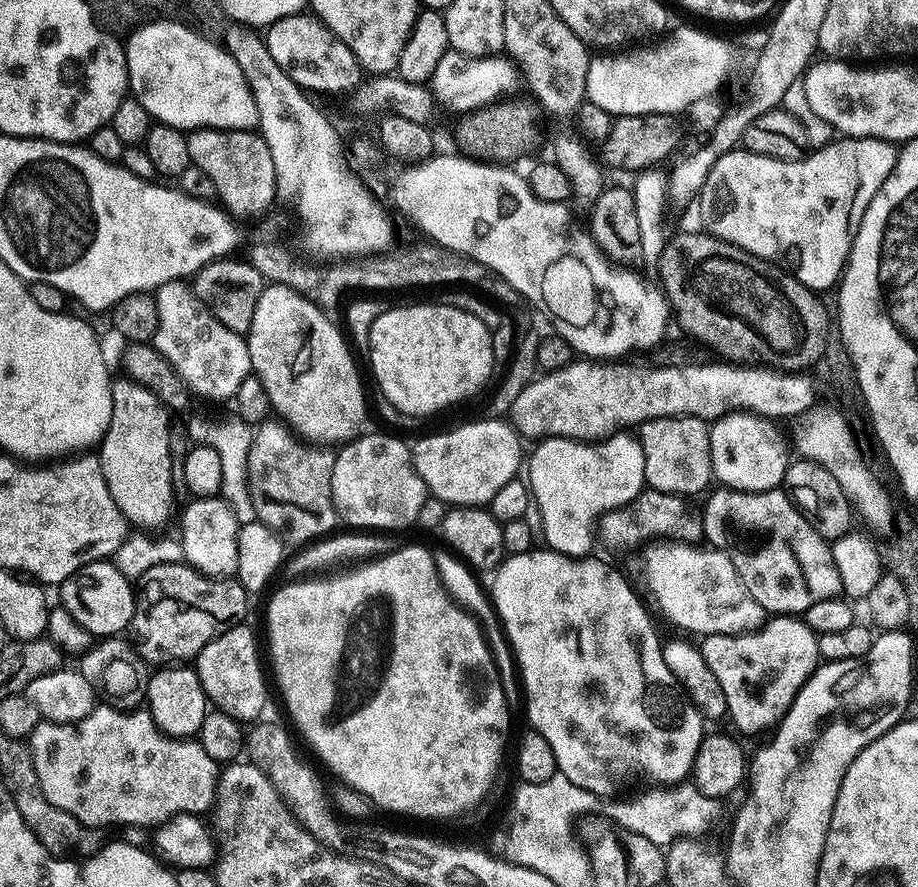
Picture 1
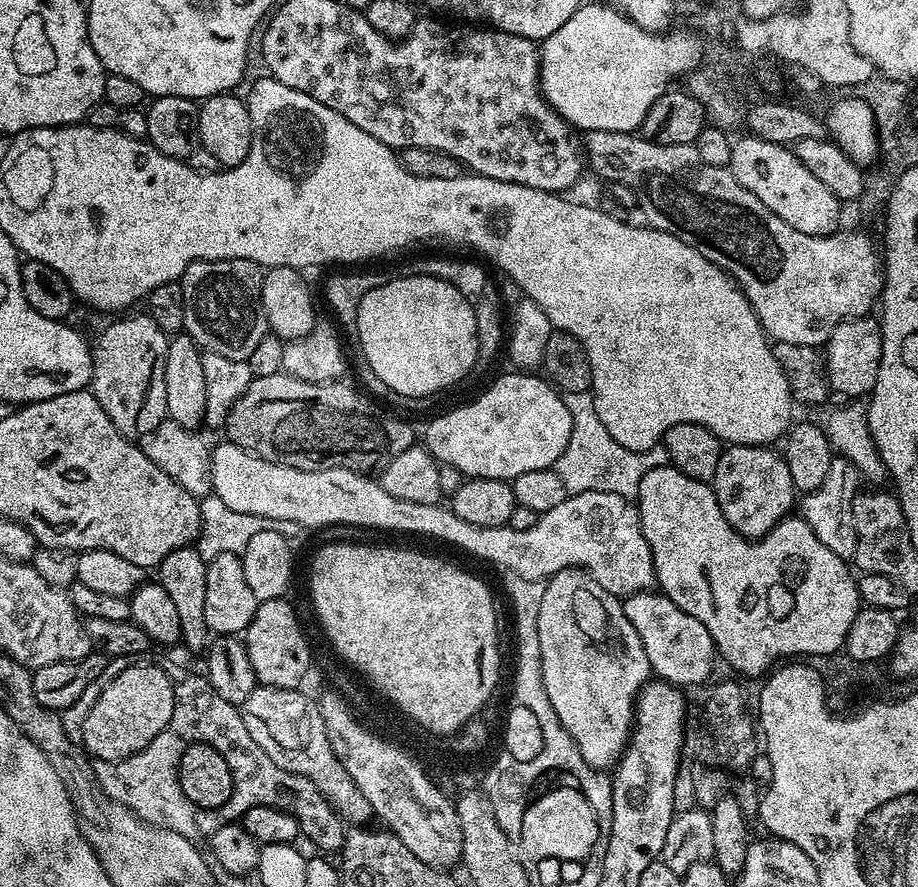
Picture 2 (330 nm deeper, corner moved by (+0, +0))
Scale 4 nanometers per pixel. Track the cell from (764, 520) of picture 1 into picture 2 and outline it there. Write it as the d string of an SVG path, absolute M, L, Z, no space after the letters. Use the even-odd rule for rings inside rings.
M763 444L725 447L718 458L718 470L710 482L726 522L749 540L765 536L779 520L793 511L798 500L796 487L790 478L790 466L786 466L783 455L774 449Z

